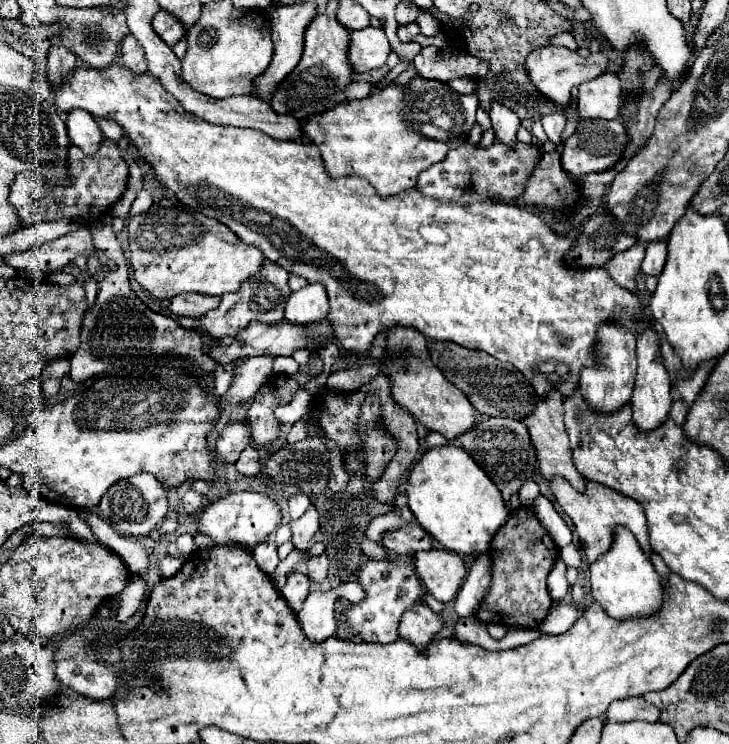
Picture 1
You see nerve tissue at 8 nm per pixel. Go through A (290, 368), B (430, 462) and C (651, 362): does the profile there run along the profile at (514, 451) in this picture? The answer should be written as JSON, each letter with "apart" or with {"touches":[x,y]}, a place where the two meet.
{"A":"apart","B":{"touches":[484,471]},"C":"apart"}

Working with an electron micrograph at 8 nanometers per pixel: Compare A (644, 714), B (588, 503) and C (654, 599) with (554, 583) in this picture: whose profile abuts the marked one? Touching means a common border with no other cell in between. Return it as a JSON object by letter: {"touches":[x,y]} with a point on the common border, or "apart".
{"A":"apart","B":"apart","C":"apart"}

